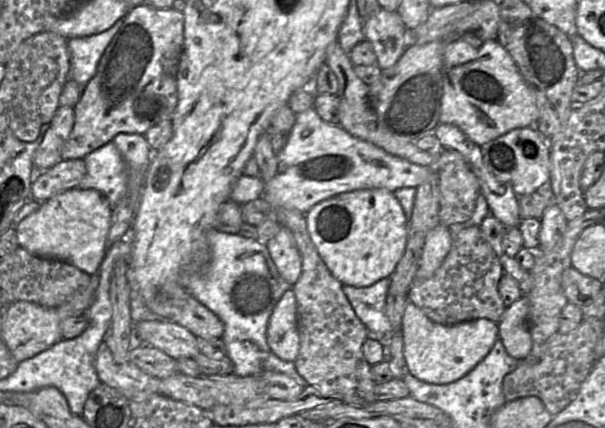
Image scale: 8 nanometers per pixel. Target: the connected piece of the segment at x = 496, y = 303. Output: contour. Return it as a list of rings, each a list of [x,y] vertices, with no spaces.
[[[472,226],[453,237],[449,253],[431,278],[415,279],[408,299],[439,324],[453,325],[482,318],[498,323],[506,309],[498,291],[503,274],[500,258],[482,235],[480,227]]]

